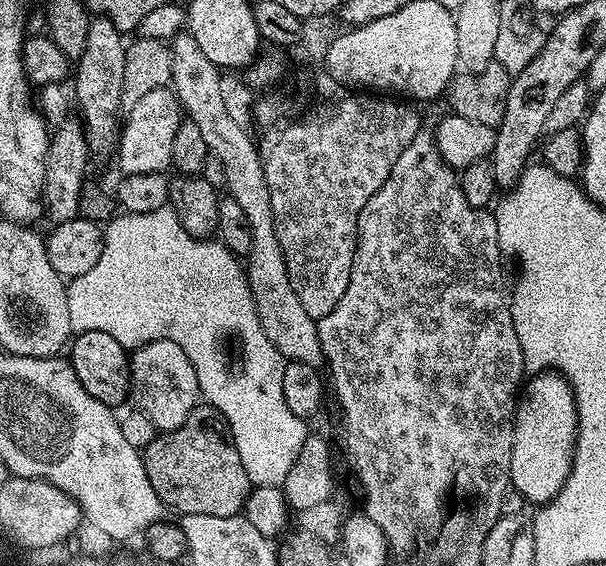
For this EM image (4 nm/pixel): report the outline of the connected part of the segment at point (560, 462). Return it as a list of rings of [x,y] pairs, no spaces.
[[[546,369],[536,372],[533,380],[520,388],[513,412],[511,469],[509,481],[532,505],[549,503],[563,489],[573,470],[573,450],[577,447],[577,406],[573,390],[565,376]]]

